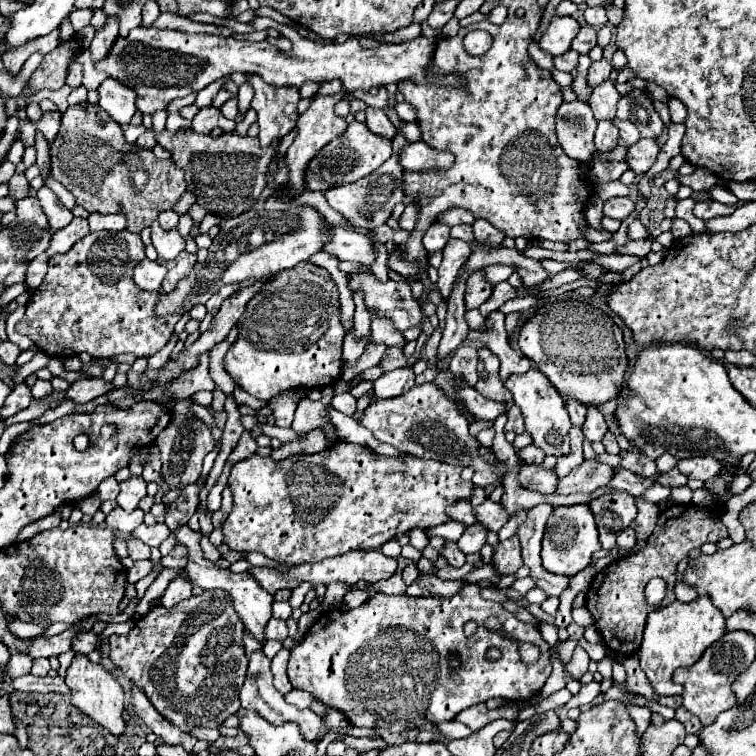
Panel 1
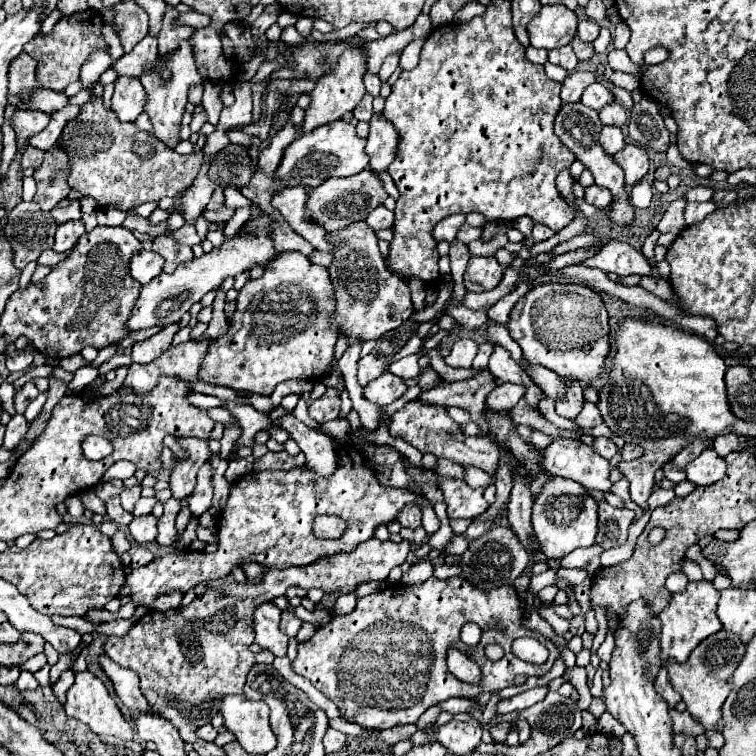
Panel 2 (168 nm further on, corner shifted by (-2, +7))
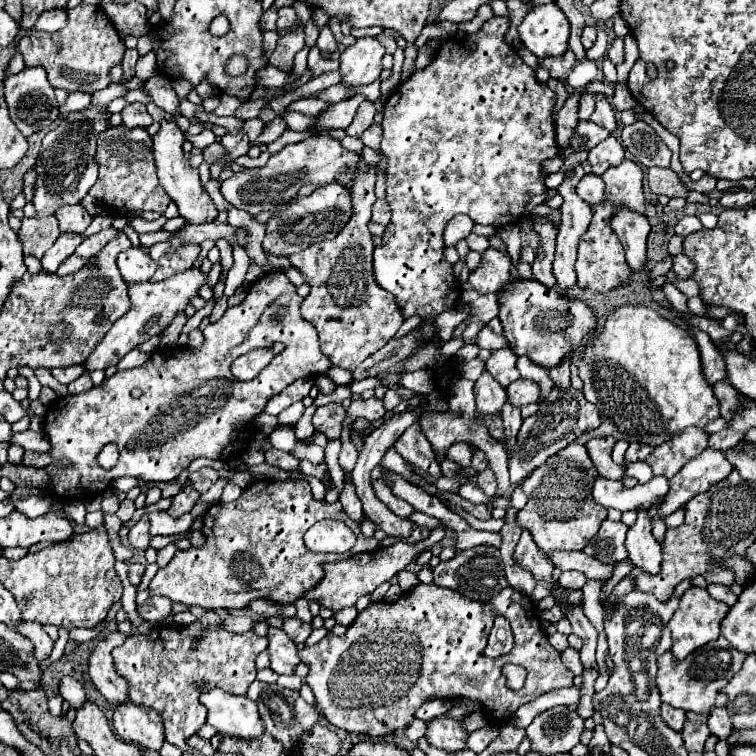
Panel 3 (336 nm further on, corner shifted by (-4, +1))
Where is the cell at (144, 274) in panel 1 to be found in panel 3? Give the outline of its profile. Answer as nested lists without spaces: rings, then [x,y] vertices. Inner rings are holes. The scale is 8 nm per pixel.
[[[131,247],[129,251],[123,251],[117,255],[117,267],[127,283],[139,283],[139,281],[149,281],[151,275],[155,273],[157,265],[149,257],[149,253]]]

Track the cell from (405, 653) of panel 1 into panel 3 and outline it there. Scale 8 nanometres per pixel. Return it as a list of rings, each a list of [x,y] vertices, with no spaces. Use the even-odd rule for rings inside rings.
[[[419,583],[411,591],[405,591],[395,603],[389,601],[371,603],[367,609],[363,609],[357,615],[355,623],[351,623],[351,627],[343,637],[327,633],[317,645],[303,647],[299,651],[299,657],[309,667],[309,675],[305,681],[313,689],[317,705],[321,707],[325,719],[339,729],[363,733],[369,737],[383,737],[387,733],[407,727],[415,719],[415,711],[429,699],[467,697],[471,701],[479,701],[485,713],[493,721],[509,721],[511,715],[521,705],[553,689],[571,687],[575,677],[561,663],[561,655],[549,645],[547,635],[541,629],[535,603],[527,595],[515,593],[515,589],[511,587],[505,587],[493,599],[481,603],[481,601],[471,601],[451,589],[437,587],[433,583],[431,585]],[[497,615],[505,617],[511,623],[515,647],[511,649],[511,653],[499,659],[489,659],[483,655],[483,649],[487,645],[487,637]],[[505,663],[515,663],[527,669],[527,681],[523,689],[511,691],[507,687],[505,675],[501,673]]]

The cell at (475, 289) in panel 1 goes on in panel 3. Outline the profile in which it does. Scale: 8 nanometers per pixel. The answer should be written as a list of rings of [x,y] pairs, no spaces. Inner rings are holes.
[[[489,247],[481,257],[479,267],[469,275],[469,283],[477,293],[497,293],[499,287],[507,285],[511,279],[511,265],[507,251]]]

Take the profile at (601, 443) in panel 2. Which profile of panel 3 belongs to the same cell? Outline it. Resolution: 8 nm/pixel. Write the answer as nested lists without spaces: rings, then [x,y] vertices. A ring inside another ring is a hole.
[[[597,437],[597,439],[587,441],[587,451],[601,477],[621,481],[625,477],[625,467],[613,463],[613,459],[611,459],[613,445],[615,445],[613,437]]]

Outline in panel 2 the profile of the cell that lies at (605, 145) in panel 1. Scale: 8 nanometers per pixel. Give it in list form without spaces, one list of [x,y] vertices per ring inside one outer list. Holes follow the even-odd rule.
[[[605,125],[603,131],[601,131],[601,137],[599,137],[599,143],[601,143],[601,147],[603,147],[609,155],[615,155],[615,153],[621,151],[621,147],[625,145],[625,137],[623,137],[623,133],[621,133],[619,127]]]

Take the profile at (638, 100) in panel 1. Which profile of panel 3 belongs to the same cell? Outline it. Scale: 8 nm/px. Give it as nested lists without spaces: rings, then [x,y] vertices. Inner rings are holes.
[[[635,121],[621,131],[621,143],[629,151],[631,161],[641,167],[669,167],[671,149],[661,141],[661,137],[645,123]]]

